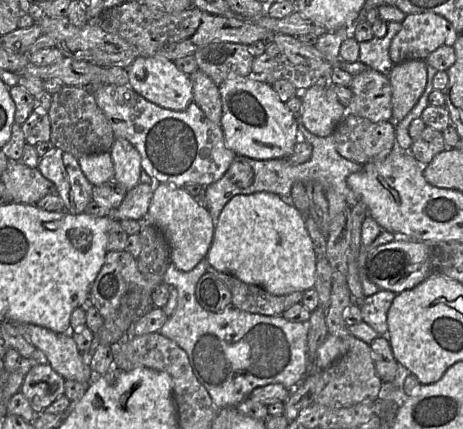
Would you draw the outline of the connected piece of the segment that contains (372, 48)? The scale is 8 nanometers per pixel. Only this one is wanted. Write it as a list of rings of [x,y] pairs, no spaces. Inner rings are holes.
[[[388,22],[387,33],[382,38],[376,38],[359,43],[358,61],[370,68],[388,76],[395,65],[389,56],[389,47],[393,37],[400,31],[401,23]]]

